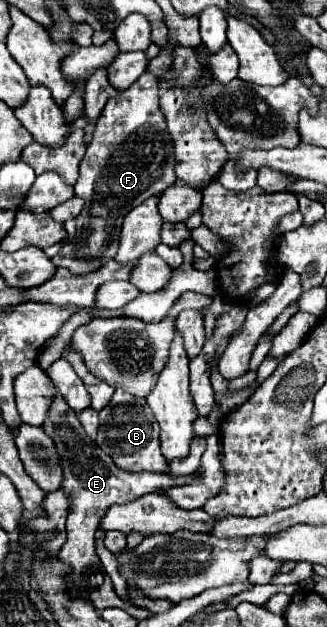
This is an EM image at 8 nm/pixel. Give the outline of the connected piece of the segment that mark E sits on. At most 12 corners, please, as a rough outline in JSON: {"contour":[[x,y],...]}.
{"contour":[[55,397],[47,435],[71,497],[71,595],[97,609],[127,607],[95,553],[111,505],[187,485],[169,473],[119,471]]}

